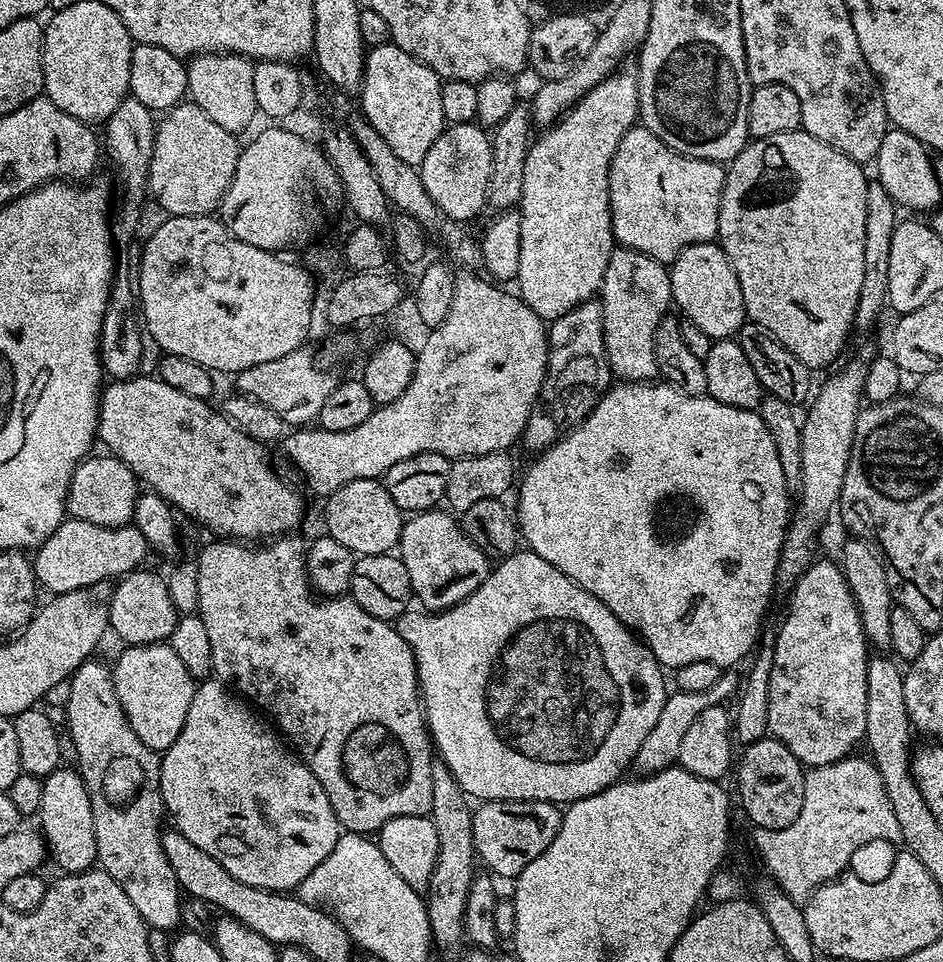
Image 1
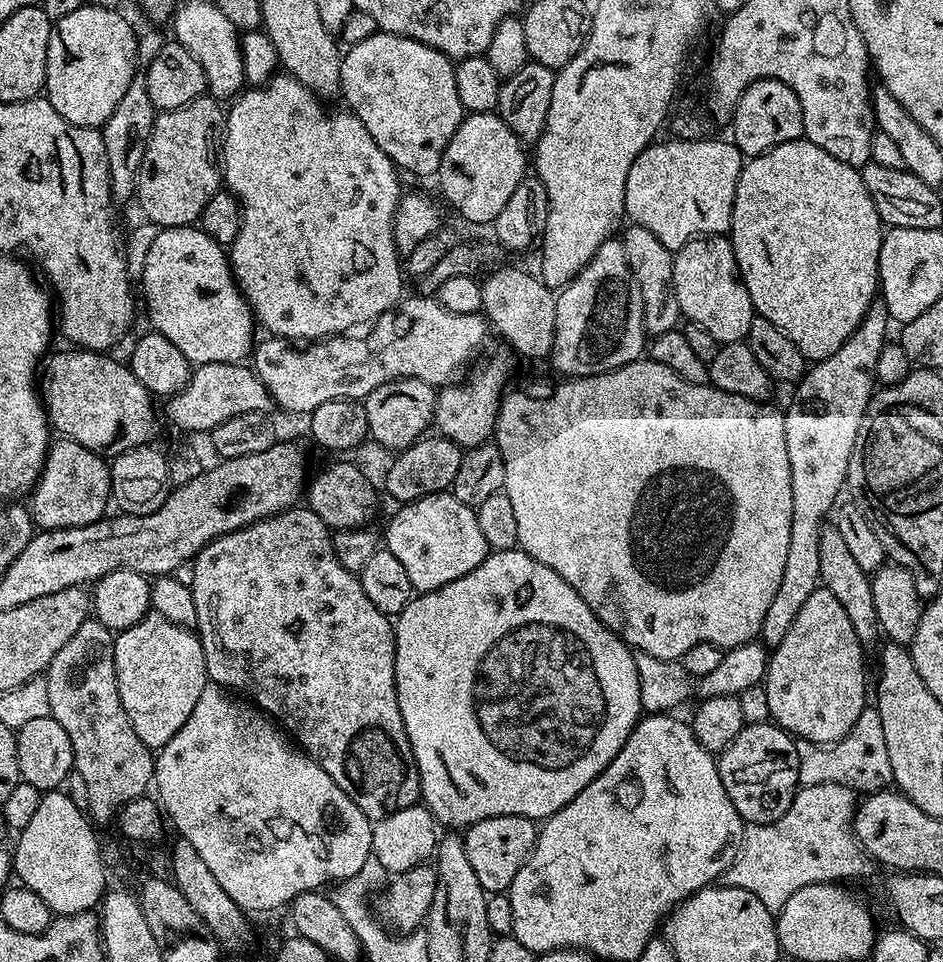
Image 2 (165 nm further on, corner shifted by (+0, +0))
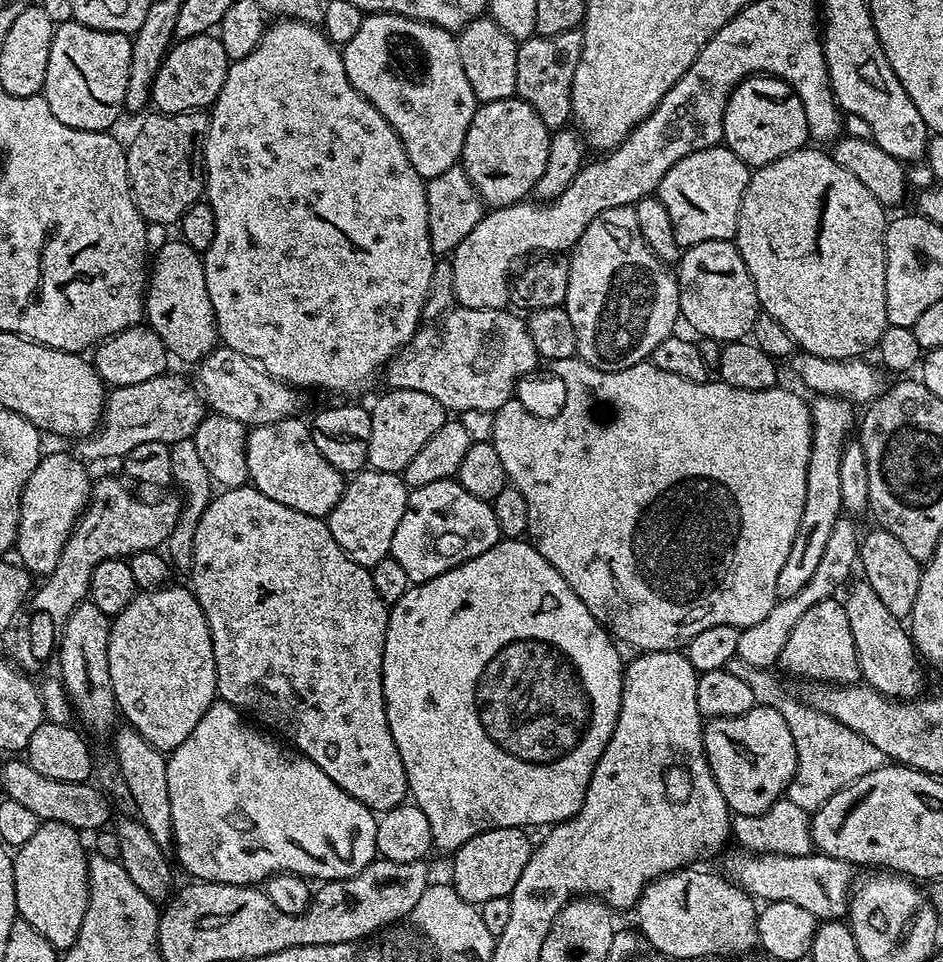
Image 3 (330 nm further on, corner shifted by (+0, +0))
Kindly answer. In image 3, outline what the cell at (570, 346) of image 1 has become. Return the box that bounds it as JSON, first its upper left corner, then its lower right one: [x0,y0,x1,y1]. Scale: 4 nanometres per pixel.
[562,207,681,372]

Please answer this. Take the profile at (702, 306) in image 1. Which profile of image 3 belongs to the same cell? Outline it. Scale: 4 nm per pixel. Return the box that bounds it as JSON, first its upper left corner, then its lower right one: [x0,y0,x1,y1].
[678,240,762,342]

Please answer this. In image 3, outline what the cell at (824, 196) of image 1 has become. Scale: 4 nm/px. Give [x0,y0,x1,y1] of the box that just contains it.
[734,146,890,360]

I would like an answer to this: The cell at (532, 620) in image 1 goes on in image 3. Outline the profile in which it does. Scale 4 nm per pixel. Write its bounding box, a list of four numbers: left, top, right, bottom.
[382,538,626,854]

